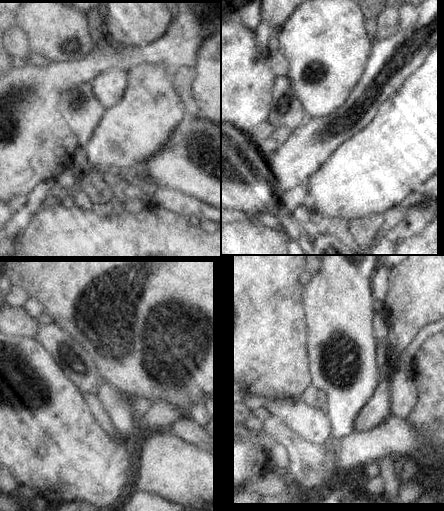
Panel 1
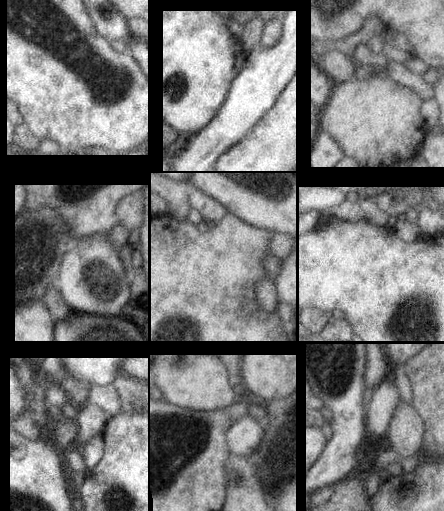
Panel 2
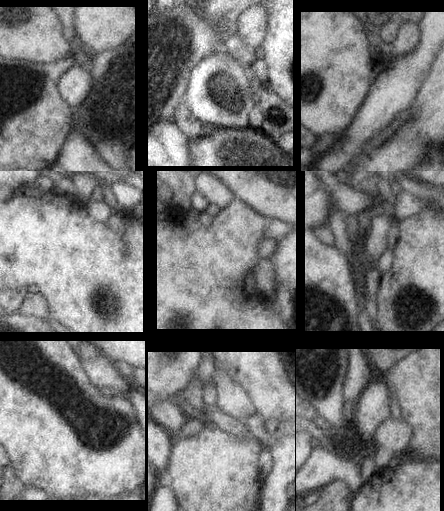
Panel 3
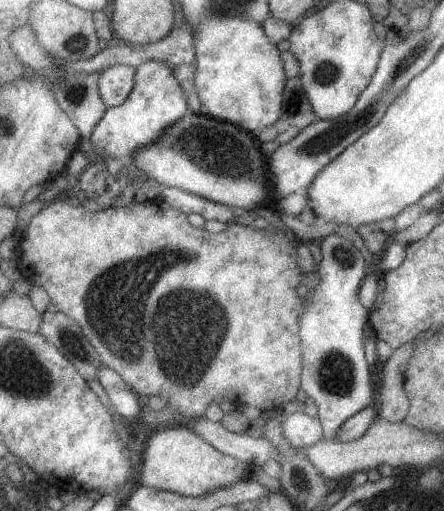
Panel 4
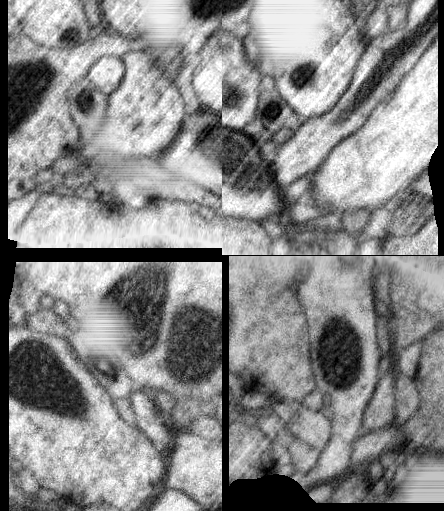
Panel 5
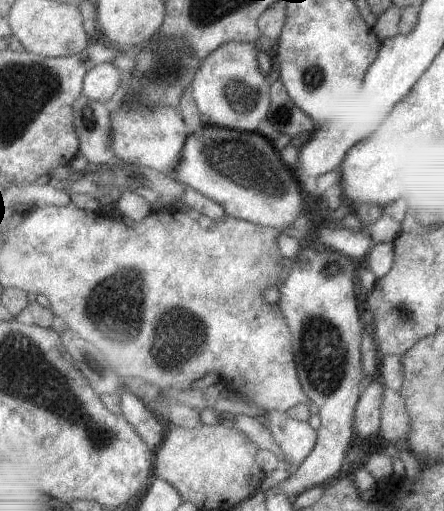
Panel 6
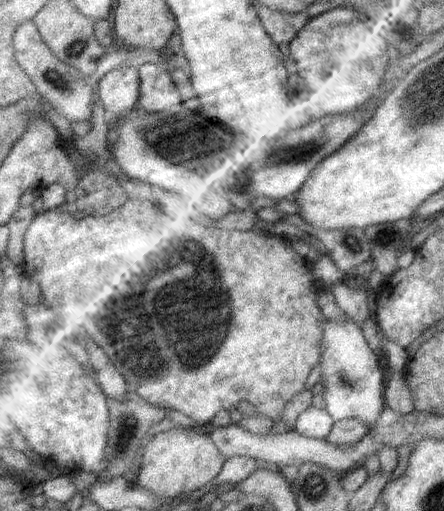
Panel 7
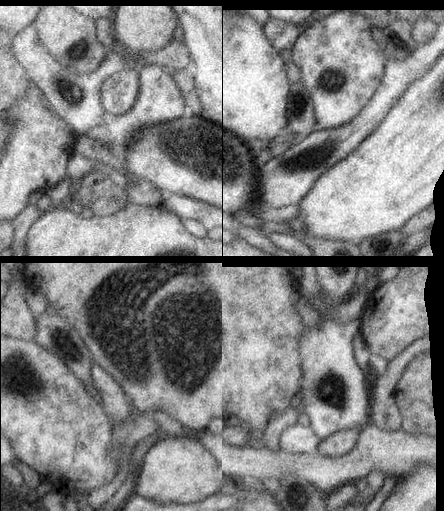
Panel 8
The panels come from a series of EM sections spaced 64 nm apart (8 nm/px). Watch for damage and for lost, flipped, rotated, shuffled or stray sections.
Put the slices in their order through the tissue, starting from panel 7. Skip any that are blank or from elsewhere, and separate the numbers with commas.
7, 8, 4, 1, 5, 6, 2, 3

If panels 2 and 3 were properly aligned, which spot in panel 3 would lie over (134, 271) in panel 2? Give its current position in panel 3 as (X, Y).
(265, 82)

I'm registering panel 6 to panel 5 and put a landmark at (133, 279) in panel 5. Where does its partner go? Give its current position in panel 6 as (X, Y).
(117, 273)

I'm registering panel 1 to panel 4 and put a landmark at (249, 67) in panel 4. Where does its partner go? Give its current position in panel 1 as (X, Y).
(241, 65)

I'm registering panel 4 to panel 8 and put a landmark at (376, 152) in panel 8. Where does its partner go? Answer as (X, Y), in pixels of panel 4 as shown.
(376, 143)

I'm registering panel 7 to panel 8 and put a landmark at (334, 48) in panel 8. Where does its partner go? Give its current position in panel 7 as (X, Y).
(332, 45)

